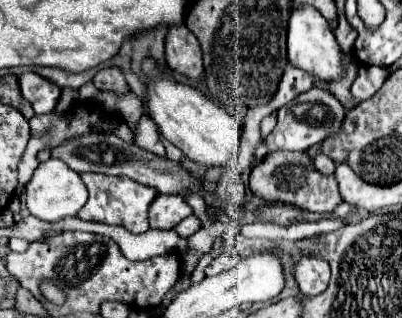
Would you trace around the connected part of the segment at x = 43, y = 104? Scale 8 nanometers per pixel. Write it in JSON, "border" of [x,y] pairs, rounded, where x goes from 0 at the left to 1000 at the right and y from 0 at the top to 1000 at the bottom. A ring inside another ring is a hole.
{"border":[[[57,226],[42,239],[47,252],[47,277],[52,277],[52,302],[82,333],[87,358],[122,358],[132,352],[152,277],[132,270],[122,252],[82,233],[82,226]]]}

